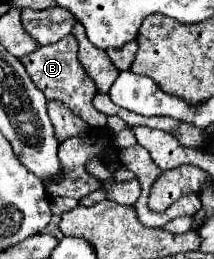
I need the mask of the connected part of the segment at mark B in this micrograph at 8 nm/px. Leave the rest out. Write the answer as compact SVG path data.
M73 34L61 38L55 44L41 46L33 54L23 56L21 62L27 68L27 74L33 80L33 84L45 94L47 100L63 102L73 114L81 116L83 122L87 122L91 128L99 128L99 126L107 124L107 116L101 114L101 112L97 112L93 108L93 104L91 104L97 88L95 88L95 82L91 80L91 76L83 70L81 62L77 60L77 38Z

